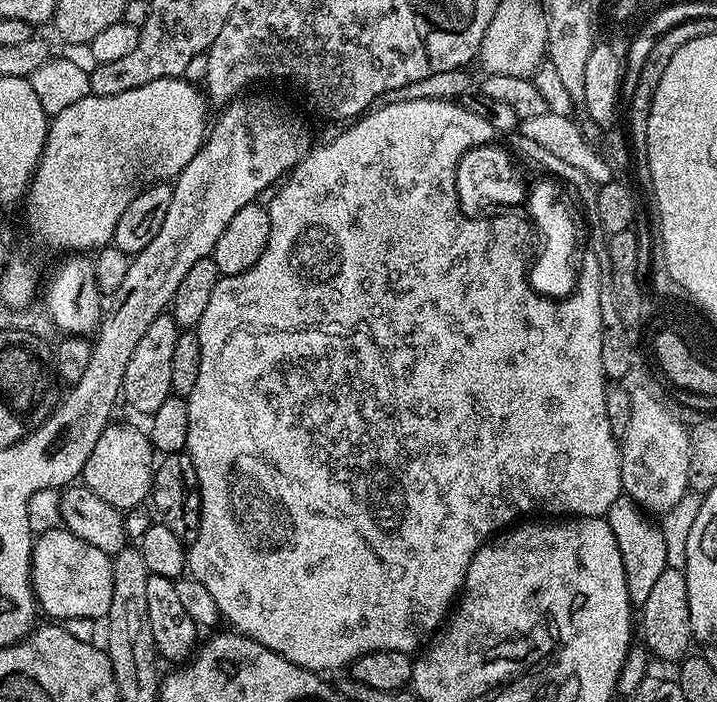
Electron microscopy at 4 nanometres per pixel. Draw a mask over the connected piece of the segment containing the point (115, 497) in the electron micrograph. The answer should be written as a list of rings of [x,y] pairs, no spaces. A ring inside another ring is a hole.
[[[109,423],[106,430],[94,442],[94,450],[90,450],[90,458],[86,458],[86,466],[82,473],[83,487],[89,488],[102,502],[110,502],[110,506],[121,510],[139,508],[152,495],[152,474],[158,463],[157,453],[147,431],[135,428],[132,424]]]

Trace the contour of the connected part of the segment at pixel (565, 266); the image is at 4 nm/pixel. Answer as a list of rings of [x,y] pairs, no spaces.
[[[542,179],[544,180],[534,186],[531,185],[526,197],[527,215],[532,219],[539,240],[542,240],[538,258],[535,263],[531,263],[529,269],[529,284],[540,295],[563,298],[572,292],[578,279],[576,257],[574,258],[578,234],[576,224],[562,198],[563,189],[551,179]]]

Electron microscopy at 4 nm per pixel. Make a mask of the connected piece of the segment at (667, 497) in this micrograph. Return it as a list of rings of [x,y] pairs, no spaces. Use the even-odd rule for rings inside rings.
[[[633,387],[631,394],[630,426],[626,426],[626,434],[619,441],[622,492],[645,512],[663,514],[678,506],[690,490],[688,471],[692,451],[688,445],[689,436],[673,423],[669,406],[654,393]]]

